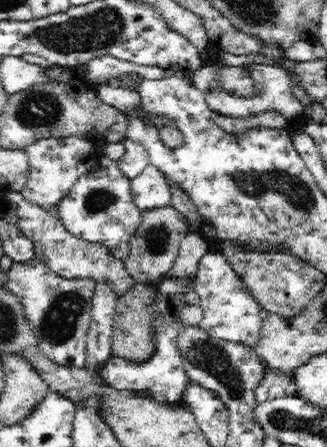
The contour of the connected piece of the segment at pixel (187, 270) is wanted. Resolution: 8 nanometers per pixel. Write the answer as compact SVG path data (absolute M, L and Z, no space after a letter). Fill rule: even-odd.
M190 232L182 238L179 251L172 268L164 274L164 279L195 279L200 258L212 250L211 243L206 242L199 232Z

